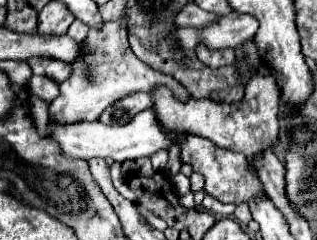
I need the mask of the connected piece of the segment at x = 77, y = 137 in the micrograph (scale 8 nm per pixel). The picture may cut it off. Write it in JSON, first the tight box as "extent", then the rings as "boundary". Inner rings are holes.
{"extent":[52,109,172,163],"boundary":[[[152,109],[138,113],[126,125],[102,125],[100,121],[56,125],[52,131],[52,139],[56,139],[62,147],[62,151],[70,157],[76,157],[76,159],[102,157],[106,161],[118,161],[118,163],[124,163],[128,159],[134,161],[140,157],[150,157],[156,151],[168,149],[168,145],[172,145],[172,139],[168,137],[168,133],[162,133],[162,125],[158,123]]]}

